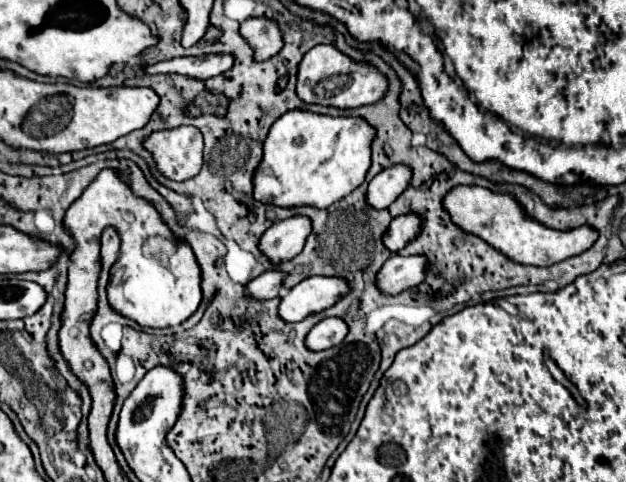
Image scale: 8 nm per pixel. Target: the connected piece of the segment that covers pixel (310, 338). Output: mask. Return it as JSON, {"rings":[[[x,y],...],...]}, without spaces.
{"rings":[[[324,318],[320,320],[306,336],[306,348],[312,352],[328,350],[336,344],[340,344],[348,334],[348,326],[340,318]]]}

